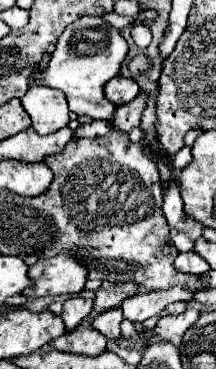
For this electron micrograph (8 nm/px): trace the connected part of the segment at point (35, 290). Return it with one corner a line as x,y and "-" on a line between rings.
63,252
49,260
37,260
29,268
29,278
33,284
23,292
27,298
79,294
87,280
87,268

